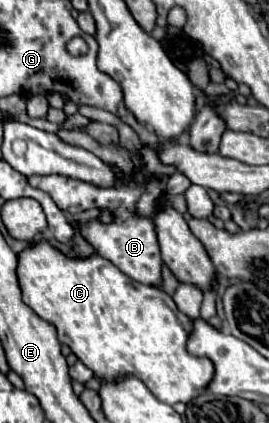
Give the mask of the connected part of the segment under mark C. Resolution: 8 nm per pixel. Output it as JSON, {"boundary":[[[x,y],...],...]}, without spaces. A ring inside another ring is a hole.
{"boundary":[[[42,241],[18,255],[18,281],[22,287],[24,303],[40,319],[56,327],[58,341],[68,345],[72,353],[88,369],[92,369],[100,381],[118,381],[134,375],[152,391],[154,397],[168,405],[188,403],[192,401],[192,397],[204,393],[212,383],[212,361],[208,361],[206,357],[194,357],[186,349],[188,337],[192,335],[192,321],[184,313],[180,313],[174,299],[158,287],[130,279],[108,259],[100,255],[92,255],[90,259],[70,259]]]}

